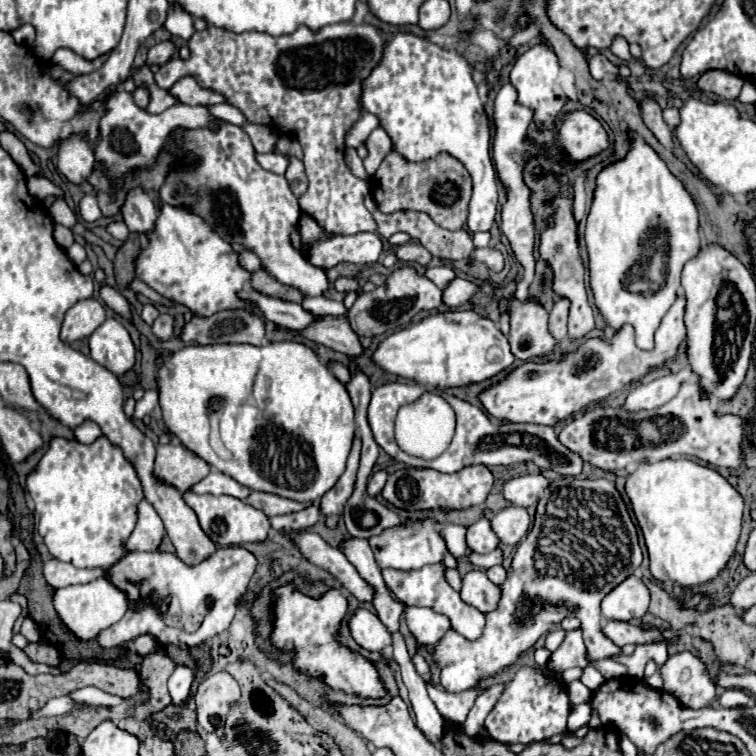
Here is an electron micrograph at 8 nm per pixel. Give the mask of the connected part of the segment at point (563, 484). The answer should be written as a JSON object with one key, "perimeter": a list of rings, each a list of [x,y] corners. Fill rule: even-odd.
{"perimeter":[[[560,478],[554,480],[538,500],[538,510],[534,518],[534,526],[528,532],[528,536],[518,544],[512,568],[508,572],[508,578],[502,586],[502,600],[498,608],[490,614],[486,614],[486,628],[482,636],[474,642],[468,642],[464,636],[460,636],[456,630],[448,630],[446,636],[438,642],[434,652],[434,662],[440,666],[440,684],[446,692],[458,694],[464,692],[478,682],[492,678],[500,672],[504,672],[508,666],[512,666],[518,660],[518,654],[530,648],[530,634],[536,634],[536,630],[546,630],[546,616],[576,616],[582,624],[584,642],[586,642],[586,658],[590,662],[598,662],[604,658],[612,658],[616,654],[622,654],[622,650],[602,636],[602,616],[600,616],[600,602],[602,598],[618,586],[624,578],[628,578],[642,562],[642,550],[638,546],[638,534],[636,526],[626,510],[626,504],[622,502],[618,490],[614,488],[614,482],[600,478],[600,480],[584,480],[584,478]],[[536,562],[546,562],[546,568],[538,570]]]}

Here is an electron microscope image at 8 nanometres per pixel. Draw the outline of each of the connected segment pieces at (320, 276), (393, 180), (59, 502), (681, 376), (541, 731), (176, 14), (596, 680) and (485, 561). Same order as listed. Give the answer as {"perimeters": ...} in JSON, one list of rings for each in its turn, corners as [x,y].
{"perimeters":[[[[218,120],[220,130],[218,132],[210,132],[206,128],[198,128],[198,130],[188,130],[182,138],[182,146],[184,150],[194,150],[200,156],[200,162],[194,170],[178,170],[172,172],[164,186],[158,192],[158,206],[160,204],[172,204],[172,206],[192,206],[196,214],[200,214],[224,240],[228,240],[230,244],[242,242],[248,248],[254,250],[256,256],[262,258],[262,266],[268,274],[272,274],[276,280],[280,280],[282,284],[294,286],[298,290],[302,290],[306,296],[320,296],[328,290],[330,282],[326,278],[326,272],[322,268],[312,266],[298,250],[292,248],[290,244],[290,232],[296,230],[296,224],[302,216],[300,206],[298,206],[298,198],[294,196],[294,192],[288,186],[288,180],[284,176],[278,176],[274,172],[264,170],[256,158],[254,158],[254,148],[252,142],[248,138],[248,134],[234,124],[228,124],[224,120]]],[[[390,152],[376,174],[370,180],[372,196],[378,204],[378,210],[384,214],[396,210],[416,210],[426,212],[438,226],[446,230],[460,230],[466,226],[468,218],[468,204],[472,198],[472,178],[464,164],[460,164],[450,154],[440,154],[432,160],[414,164],[406,162],[398,152]]],[[[104,434],[92,444],[82,444],[76,438],[52,438],[36,468],[26,476],[26,490],[40,516],[38,532],[54,558],[70,562],[76,568],[100,568],[108,572],[108,568],[128,554],[124,540],[128,540],[136,526],[136,504],[144,498],[144,490],[134,464],[124,460],[124,452],[120,452],[120,448],[116,448],[116,444]]],[[[680,370],[678,374],[668,374],[664,378],[650,382],[650,384],[640,384],[638,388],[634,388],[628,394],[622,408],[628,412],[660,408],[662,404],[666,404],[668,400],[672,400],[676,396],[676,392],[684,380],[690,380],[688,370]]],[[[522,666],[516,676],[506,684],[496,706],[486,716],[486,730],[494,740],[504,744],[528,744],[532,740],[552,738],[560,732],[566,732],[568,720],[568,692],[564,682],[556,676],[542,672],[534,666]]],[[[170,6],[168,10],[168,20],[166,20],[166,30],[172,32],[174,36],[180,36],[184,40],[190,40],[190,36],[196,32],[196,28],[192,28],[192,16],[186,14],[182,8],[178,6]]],[[[590,664],[590,666],[586,666],[586,668],[582,668],[582,676],[580,676],[580,682],[582,684],[586,684],[592,692],[604,682],[604,676]]],[[[496,548],[489,554],[484,555],[470,552],[468,555],[468,559],[473,565],[488,569],[494,565],[502,564],[504,558],[500,548]]]]}

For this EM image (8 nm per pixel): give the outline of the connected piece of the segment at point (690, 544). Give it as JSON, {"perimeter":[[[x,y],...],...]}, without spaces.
{"perimeter":[[[668,458],[660,462],[644,460],[626,478],[624,488],[646,540],[646,548],[650,554],[650,572],[658,582],[678,582],[686,588],[692,588],[720,574],[720,570],[728,564],[738,544],[744,508],[742,496],[730,486],[726,478],[722,478],[714,468],[702,466],[688,458],[680,460]]]}

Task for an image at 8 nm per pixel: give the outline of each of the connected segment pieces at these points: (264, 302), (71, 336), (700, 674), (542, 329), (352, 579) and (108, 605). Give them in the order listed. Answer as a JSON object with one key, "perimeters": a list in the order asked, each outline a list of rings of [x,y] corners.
{"perimeters":[[[[244,288],[240,292],[240,298],[254,300],[258,304],[258,312],[266,320],[276,322],[276,324],[280,324],[282,328],[288,328],[288,330],[302,332],[304,328],[308,328],[308,324],[312,324],[312,320],[320,320],[320,316],[304,310],[300,304],[286,302],[286,300],[276,300],[272,296],[264,296],[264,294],[256,292],[256,290]]],[[[94,298],[78,300],[66,312],[60,338],[66,344],[72,344],[74,340],[88,338],[104,320],[106,320],[106,310],[98,300],[94,300]]],[[[678,652],[658,666],[664,690],[688,708],[702,708],[716,698],[716,684],[706,664],[690,652]]],[[[510,298],[510,334],[512,354],[520,360],[542,358],[552,352],[556,340],[548,332],[548,312],[536,298]]],[[[298,532],[296,546],[306,560],[328,570],[360,602],[372,602],[372,586],[356,572],[356,568],[346,560],[346,556],[338,548],[328,546],[314,532]]],[[[100,576],[88,584],[74,584],[68,588],[58,588],[52,594],[52,602],[62,622],[80,640],[96,640],[100,632],[116,624],[132,606],[128,596],[124,596],[124,592],[120,592],[120,588],[116,588],[106,576]]]]}

